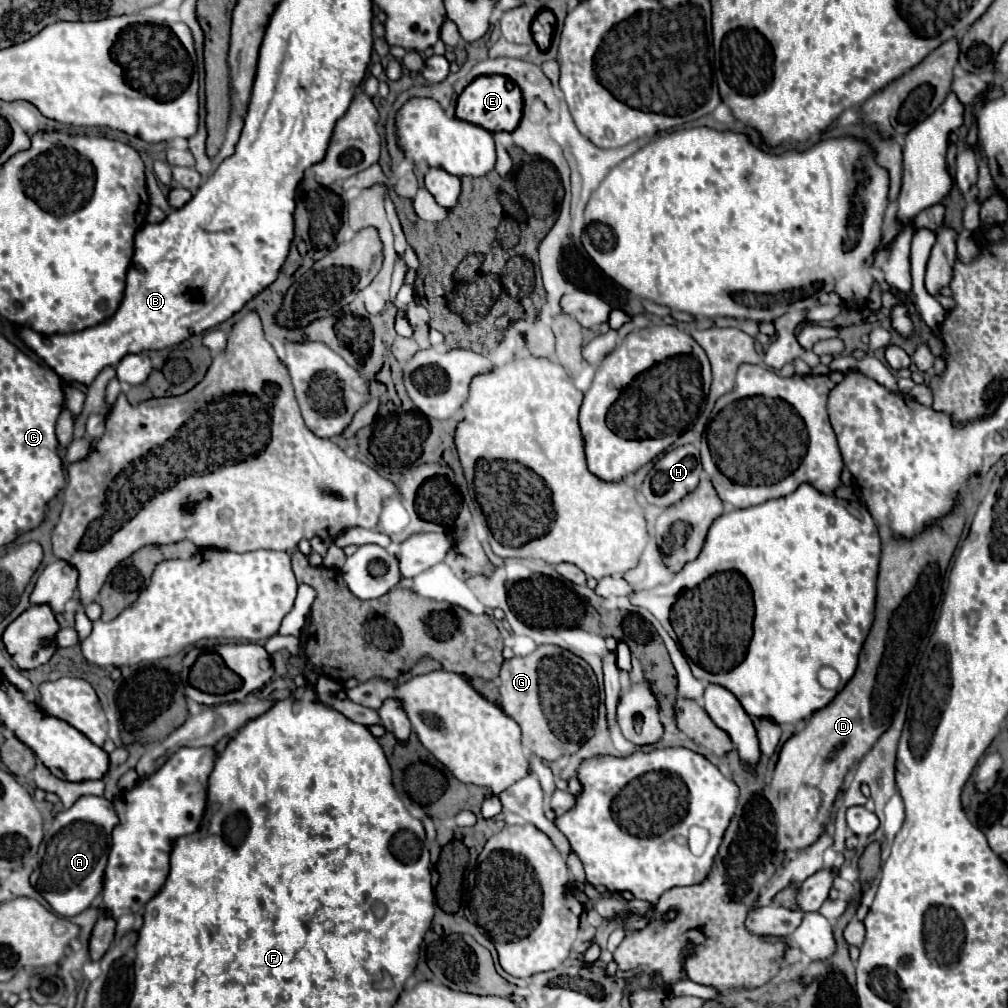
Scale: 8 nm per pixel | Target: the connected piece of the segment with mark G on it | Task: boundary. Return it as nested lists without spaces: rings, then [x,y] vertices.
[[[543,644],[529,656],[507,660],[499,680],[503,710],[519,724],[523,746],[539,758],[553,762],[565,754],[573,754],[593,734],[599,686],[591,666],[573,652]]]

